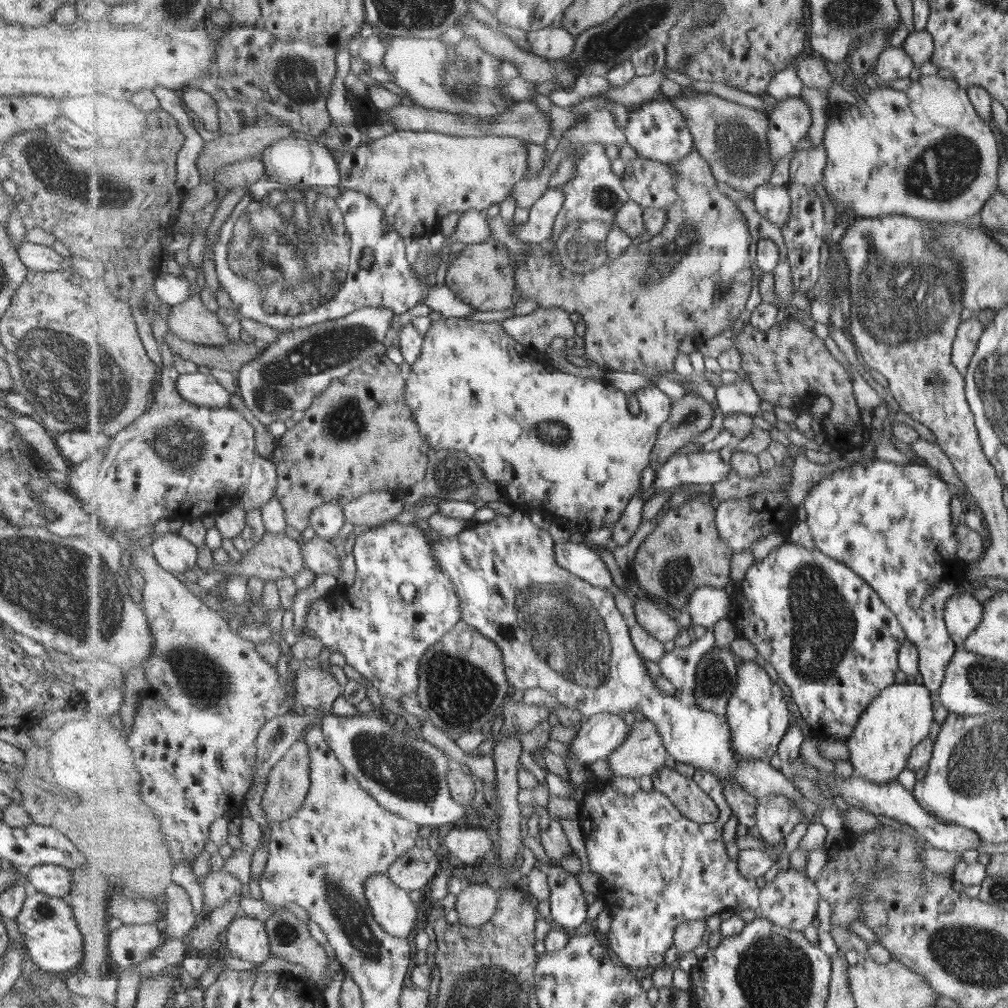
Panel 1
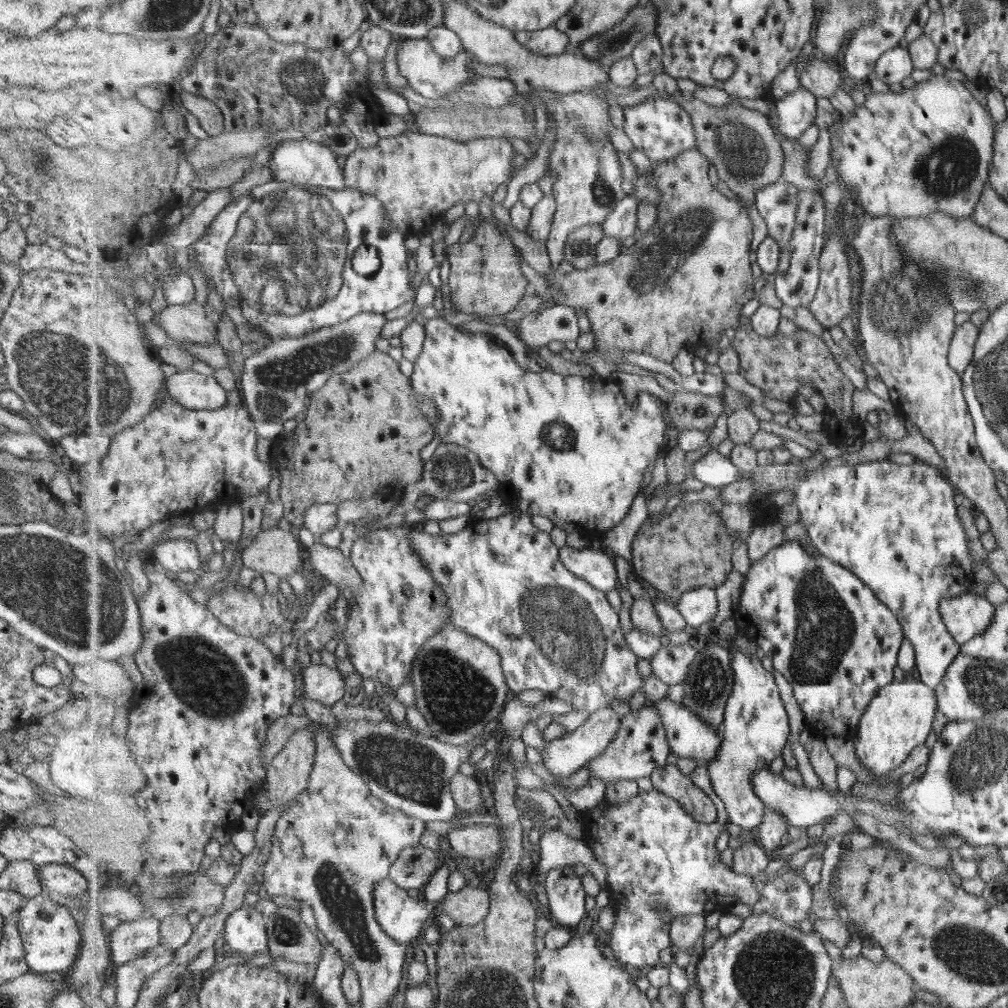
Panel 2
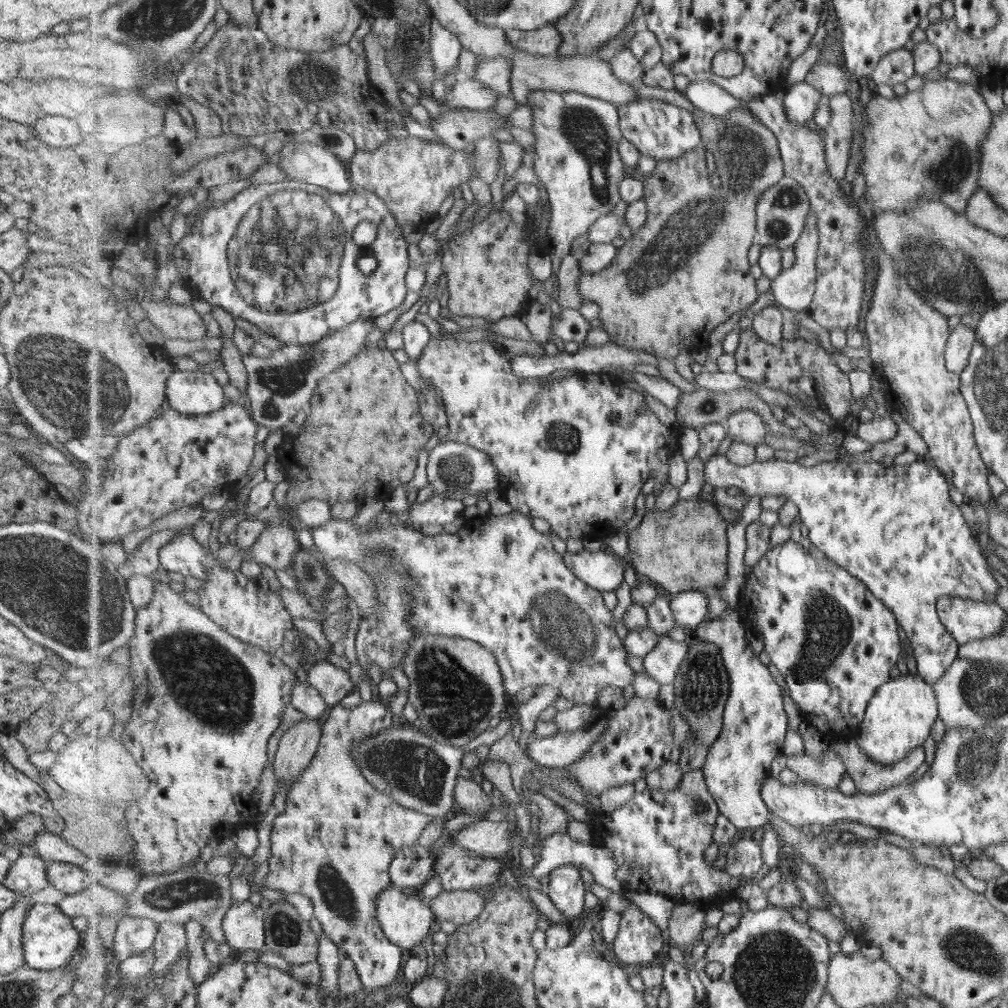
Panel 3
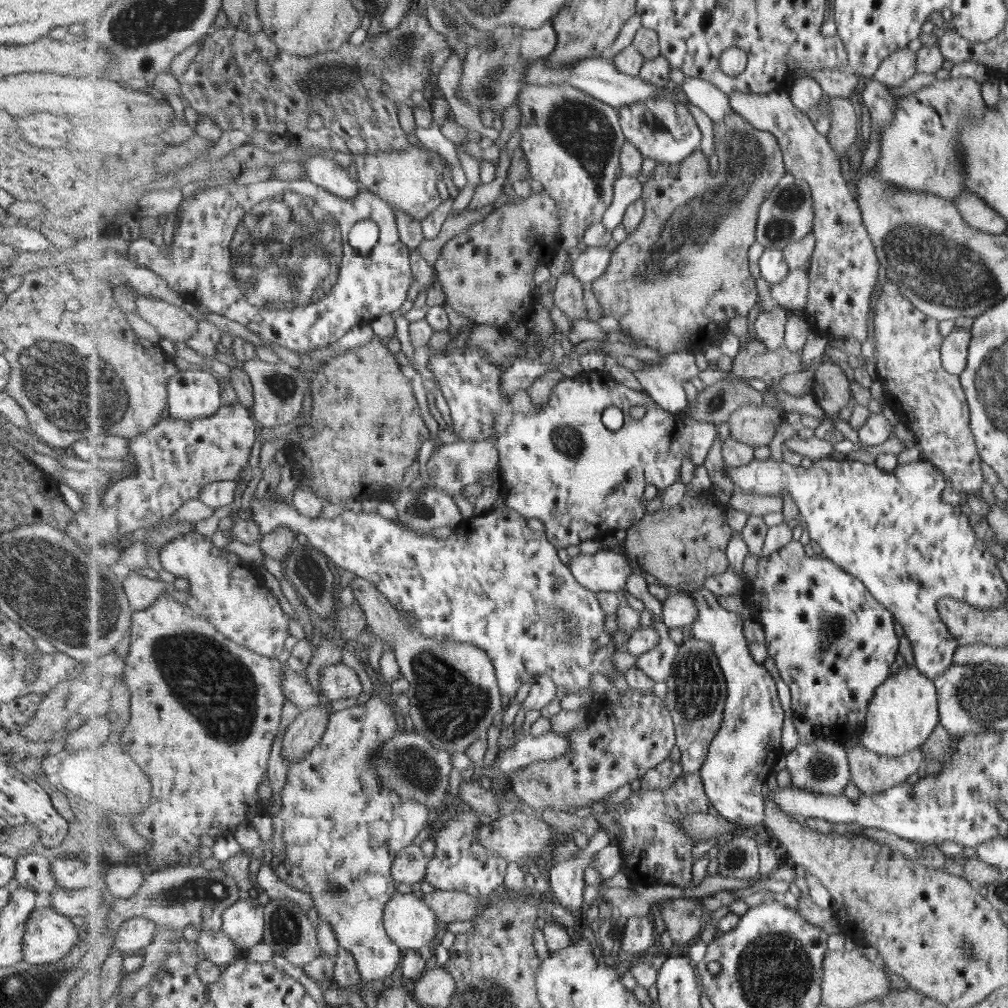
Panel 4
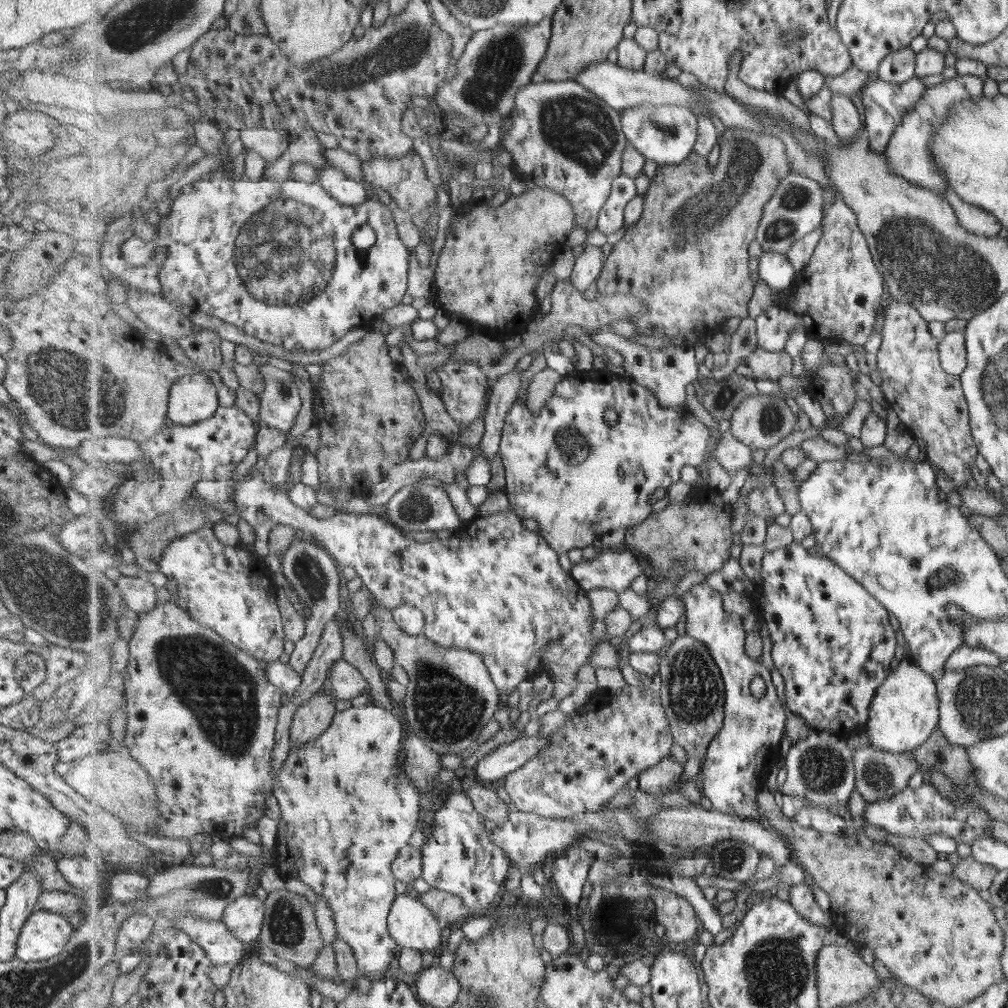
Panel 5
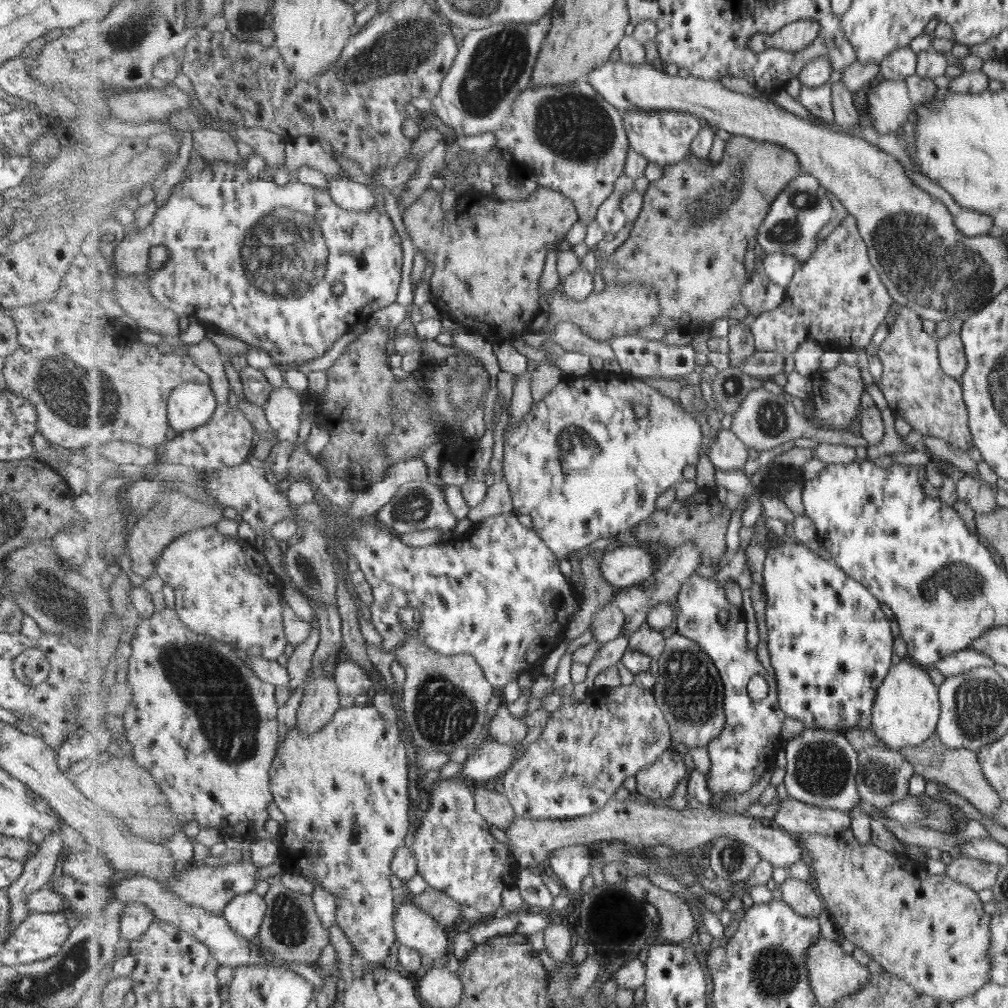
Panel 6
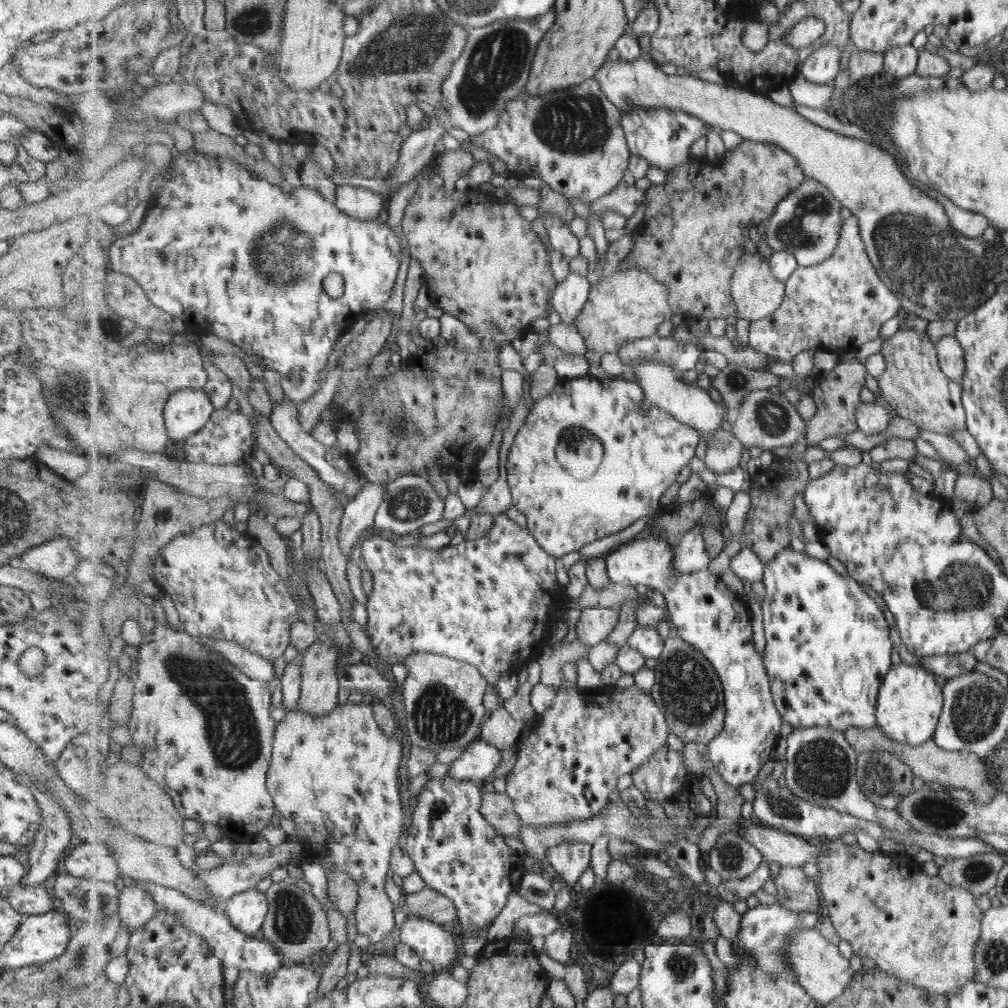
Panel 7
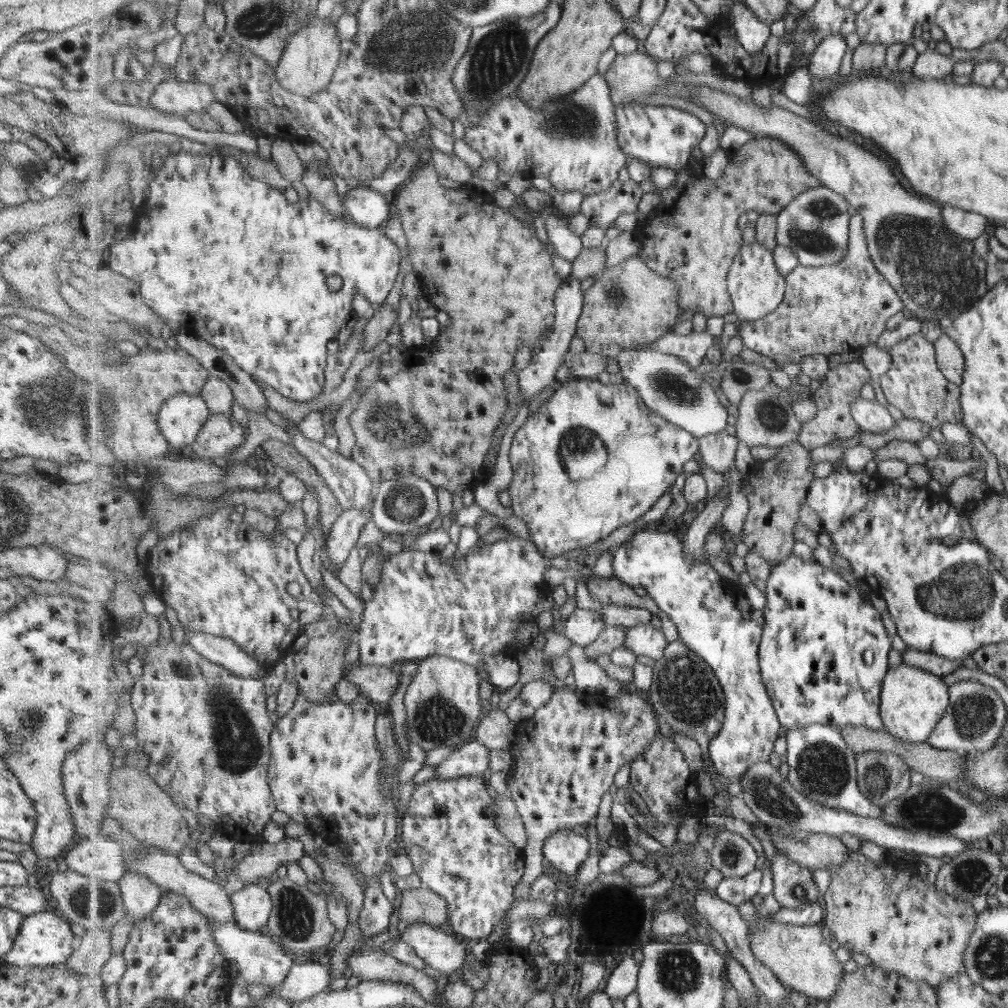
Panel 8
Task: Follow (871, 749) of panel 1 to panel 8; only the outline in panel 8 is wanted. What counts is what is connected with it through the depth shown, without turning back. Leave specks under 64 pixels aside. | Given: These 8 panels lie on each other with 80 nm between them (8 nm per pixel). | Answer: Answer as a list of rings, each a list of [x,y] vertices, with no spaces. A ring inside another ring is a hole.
[[[902,662],[896,667],[891,667],[885,677],[880,713],[883,716],[886,730],[901,741],[928,742],[948,706],[948,689],[941,677],[933,676],[932,672]]]

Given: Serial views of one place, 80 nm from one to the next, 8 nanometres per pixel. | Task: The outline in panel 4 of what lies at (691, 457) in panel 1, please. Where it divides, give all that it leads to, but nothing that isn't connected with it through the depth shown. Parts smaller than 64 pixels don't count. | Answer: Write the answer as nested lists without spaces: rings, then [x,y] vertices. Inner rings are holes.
[[[755,459],[741,468],[726,466],[726,472],[737,490],[767,495],[791,493],[807,524],[809,538],[820,545],[822,556],[862,580],[869,592],[896,616],[900,630],[911,642],[915,666],[931,680],[952,664],[952,655],[959,646],[937,613],[939,600],[951,597],[983,610],[1004,606],[1007,586],[999,576],[995,558],[975,538],[972,525],[959,512],[959,506],[941,502],[945,480],[925,459],[897,465],[892,472],[881,470],[875,464],[835,462],[833,459],[814,460],[814,465],[809,468],[793,466],[789,462]]]

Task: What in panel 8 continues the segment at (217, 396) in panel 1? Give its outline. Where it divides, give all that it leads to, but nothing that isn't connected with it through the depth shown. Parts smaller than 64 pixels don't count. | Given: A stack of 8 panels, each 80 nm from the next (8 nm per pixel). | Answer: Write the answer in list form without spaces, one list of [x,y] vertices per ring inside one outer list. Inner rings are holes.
[[[181,393],[168,398],[163,403],[157,420],[171,451],[179,451],[195,444],[211,414],[202,394]]]

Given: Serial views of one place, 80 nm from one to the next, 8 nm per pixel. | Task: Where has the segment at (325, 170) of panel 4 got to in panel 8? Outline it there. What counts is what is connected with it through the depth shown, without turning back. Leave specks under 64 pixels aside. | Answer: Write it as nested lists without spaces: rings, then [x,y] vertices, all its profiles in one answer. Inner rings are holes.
[[[373,187],[349,188],[342,205],[356,224],[373,230],[383,228],[393,212],[385,192],[379,192]]]

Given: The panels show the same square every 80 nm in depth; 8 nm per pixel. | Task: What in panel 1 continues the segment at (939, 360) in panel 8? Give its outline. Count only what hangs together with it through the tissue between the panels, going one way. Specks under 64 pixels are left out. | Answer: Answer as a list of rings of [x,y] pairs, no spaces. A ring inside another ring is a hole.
[[[974,315],[959,324],[956,338],[953,339],[951,348],[951,361],[961,375],[971,362],[972,355],[976,352],[976,344],[980,340],[984,326],[981,326]]]

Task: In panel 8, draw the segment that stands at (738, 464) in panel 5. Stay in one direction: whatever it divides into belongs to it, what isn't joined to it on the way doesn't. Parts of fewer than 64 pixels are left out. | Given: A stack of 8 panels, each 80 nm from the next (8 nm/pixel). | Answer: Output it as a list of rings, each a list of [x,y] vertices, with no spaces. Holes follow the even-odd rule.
[[[733,430],[709,434],[700,439],[702,462],[715,473],[725,474],[734,468],[739,440]]]

